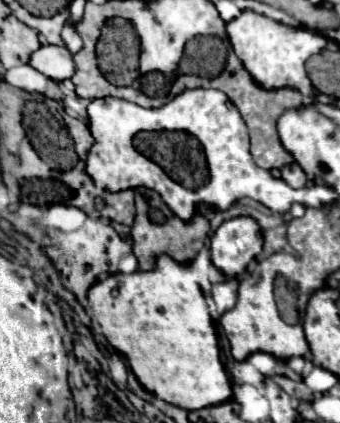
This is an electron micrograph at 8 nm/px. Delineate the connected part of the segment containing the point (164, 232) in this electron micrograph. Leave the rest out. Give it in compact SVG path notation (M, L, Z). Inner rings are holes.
M139 187L135 189L135 223L131 227L131 239L133 239L133 253L139 259L139 269L149 271L155 267L155 259L163 253L171 255L173 259L185 263L191 261L199 249L205 245L205 239L209 235L209 221L201 215L195 215L189 223L183 223L179 217L175 217L171 213L171 209L159 201L161 197L147 189L147 187ZM161 207L161 209L159 209Z

